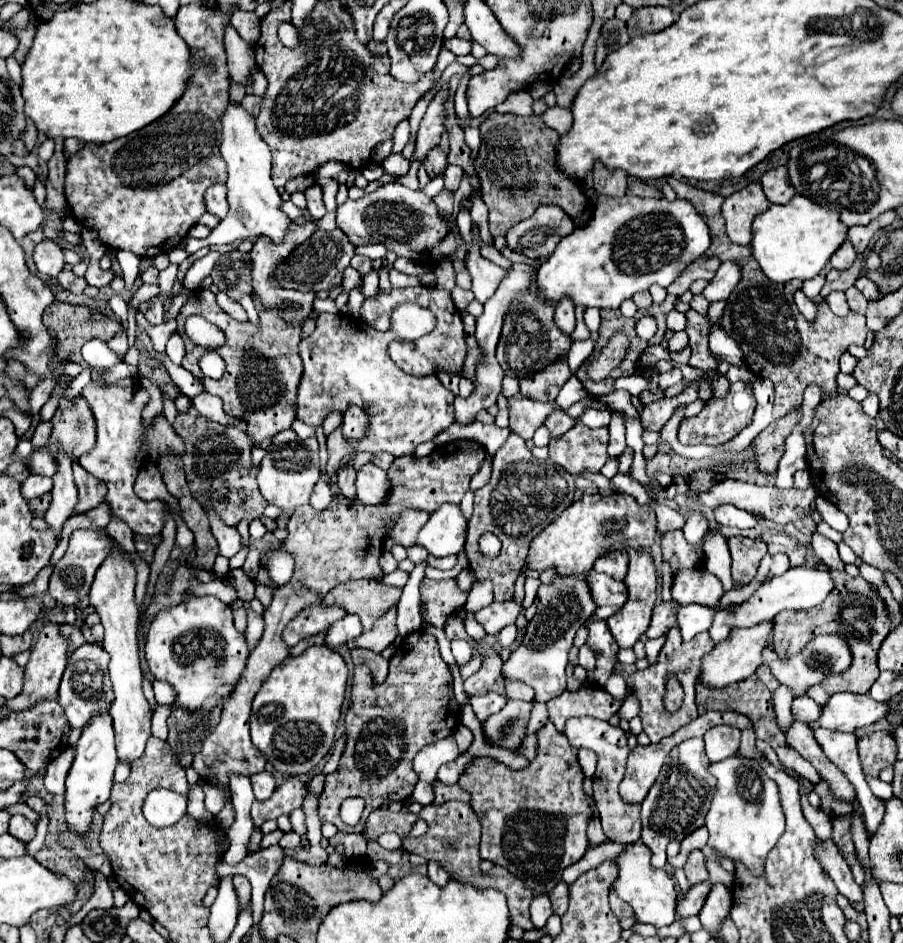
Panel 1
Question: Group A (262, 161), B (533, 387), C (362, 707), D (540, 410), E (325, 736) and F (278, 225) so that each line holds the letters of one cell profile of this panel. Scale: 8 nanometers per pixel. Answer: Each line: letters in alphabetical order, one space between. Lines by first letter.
A F
B
C
D
E

